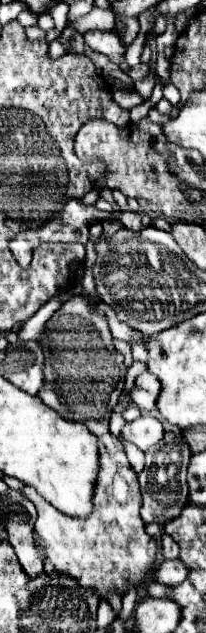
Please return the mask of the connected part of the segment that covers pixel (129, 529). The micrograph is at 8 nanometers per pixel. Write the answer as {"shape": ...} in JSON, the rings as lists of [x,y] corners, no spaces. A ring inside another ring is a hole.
{"shape":[[[102,425],[102,429],[92,427],[90,431],[98,435],[100,473],[94,495],[94,511],[86,519],[68,519],[68,515],[62,515],[36,495],[32,487],[26,487],[22,493],[38,511],[34,529],[38,533],[38,547],[46,557],[46,565],[60,575],[76,579],[82,587],[94,589],[100,599],[106,599],[110,591],[124,595],[130,585],[138,587],[150,579],[158,559],[158,541],[146,533],[146,523],[140,517],[140,485],[120,439],[114,437],[106,425]]]}

